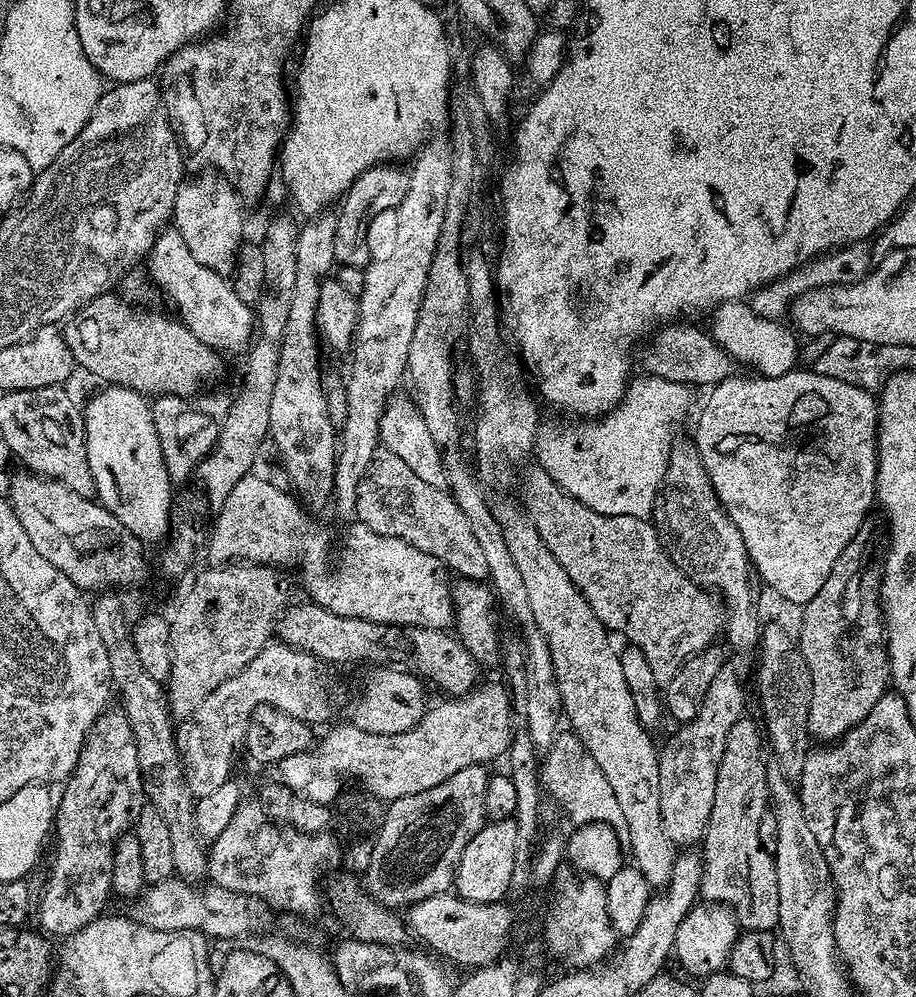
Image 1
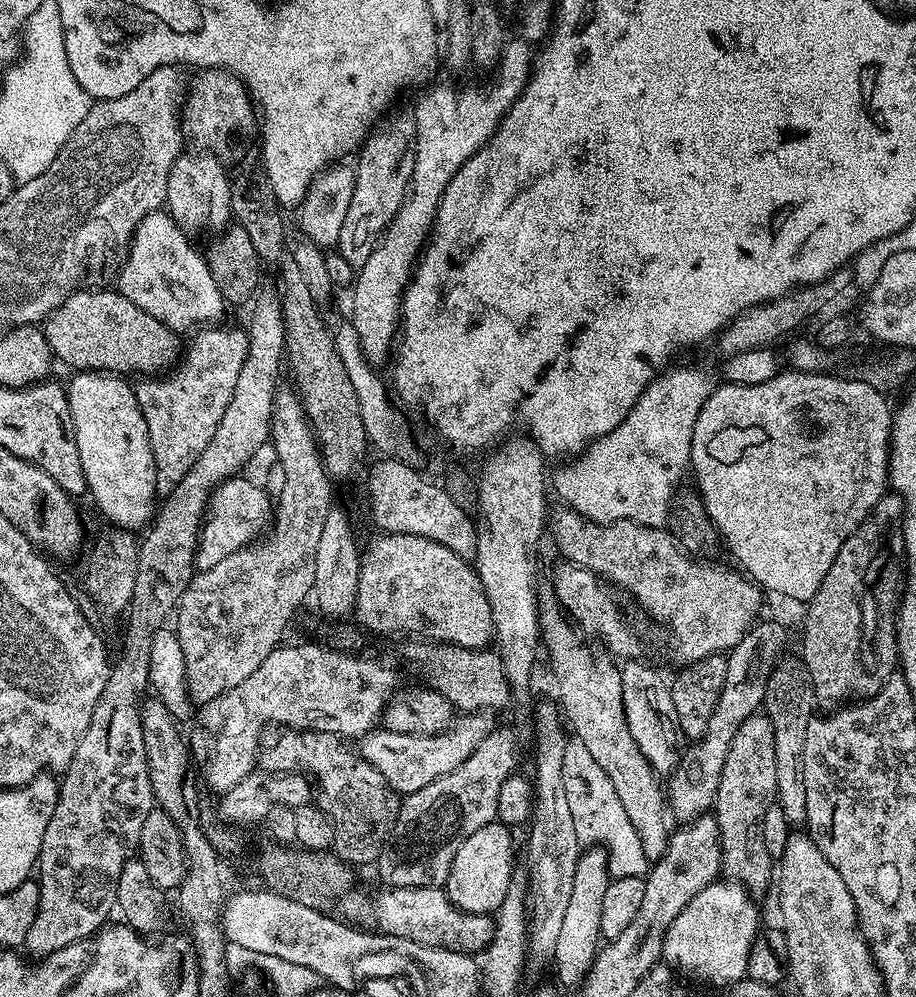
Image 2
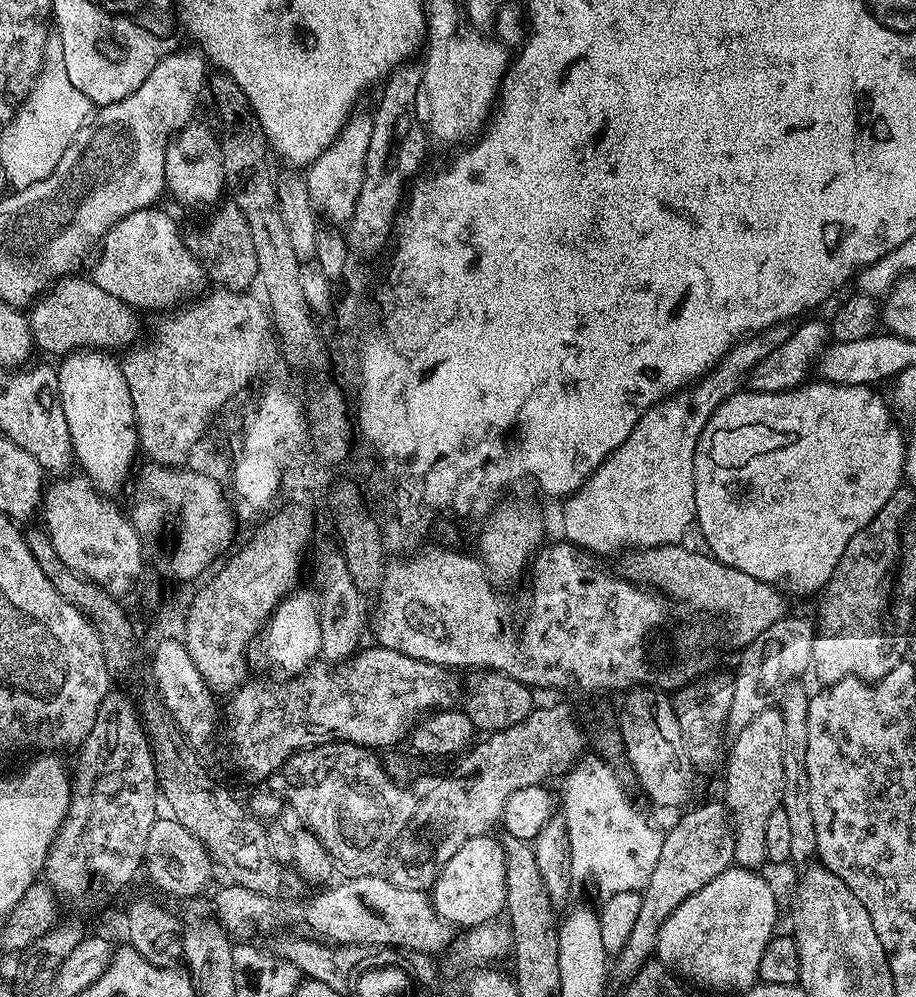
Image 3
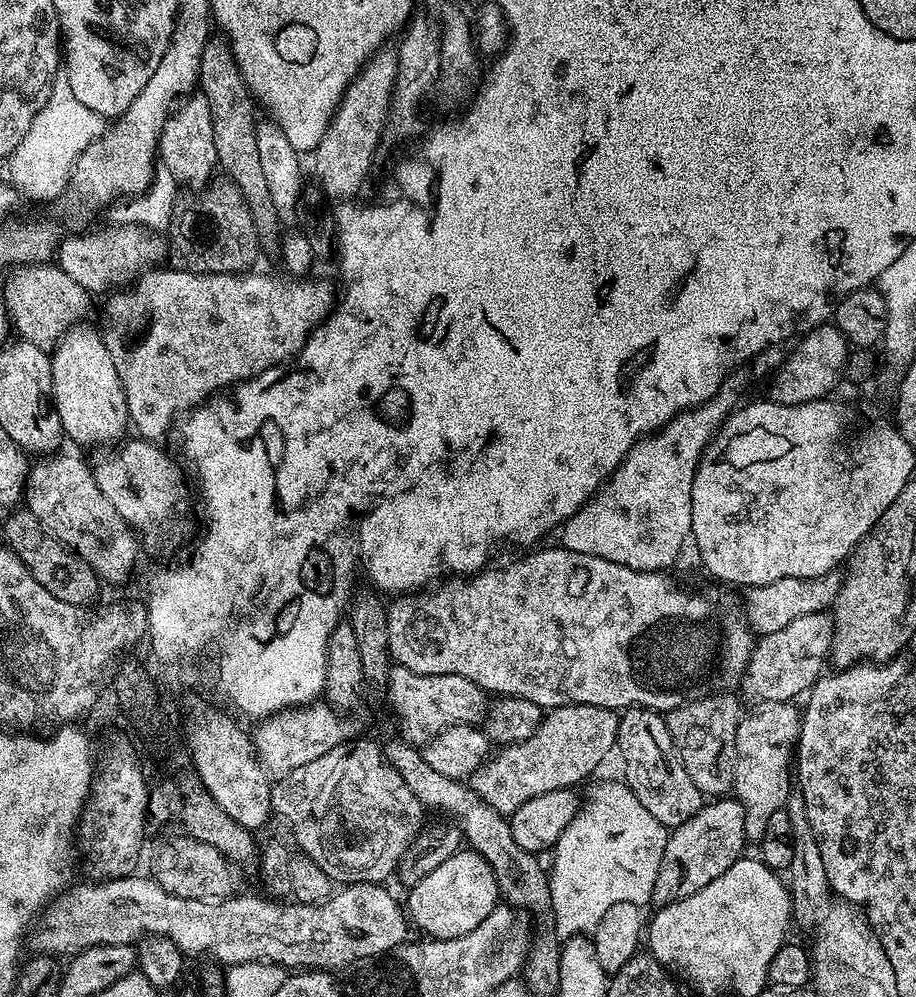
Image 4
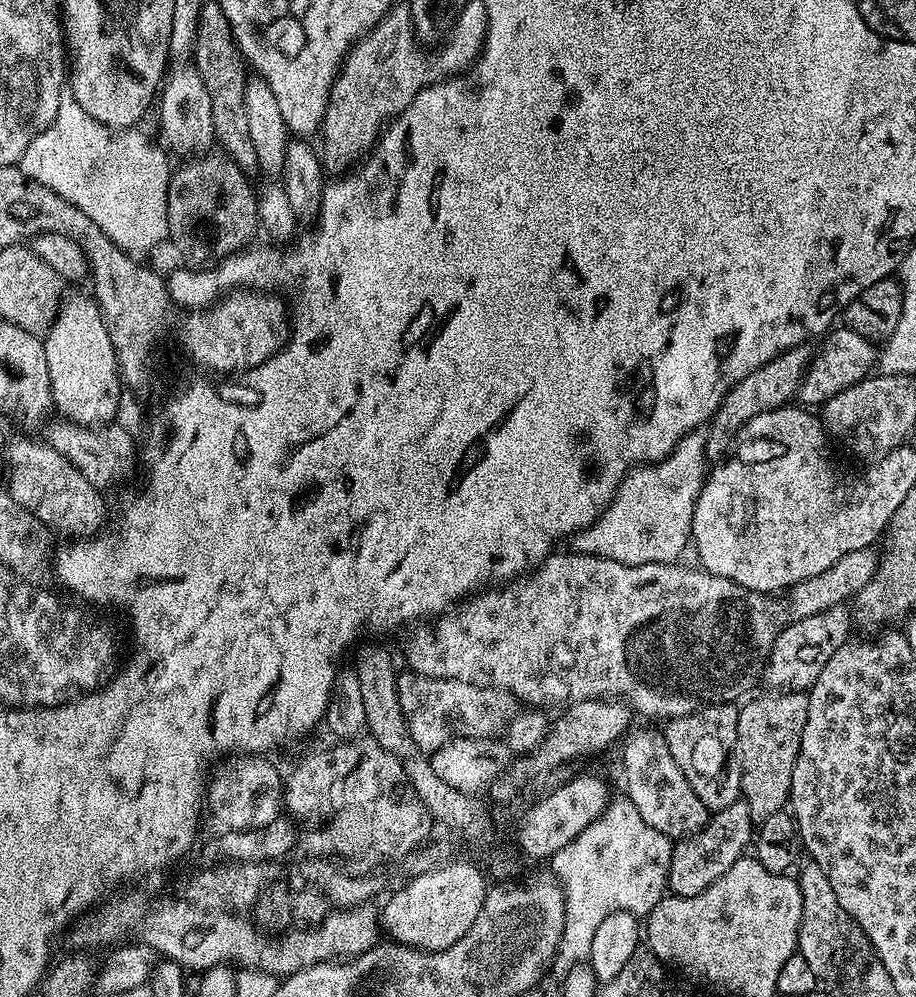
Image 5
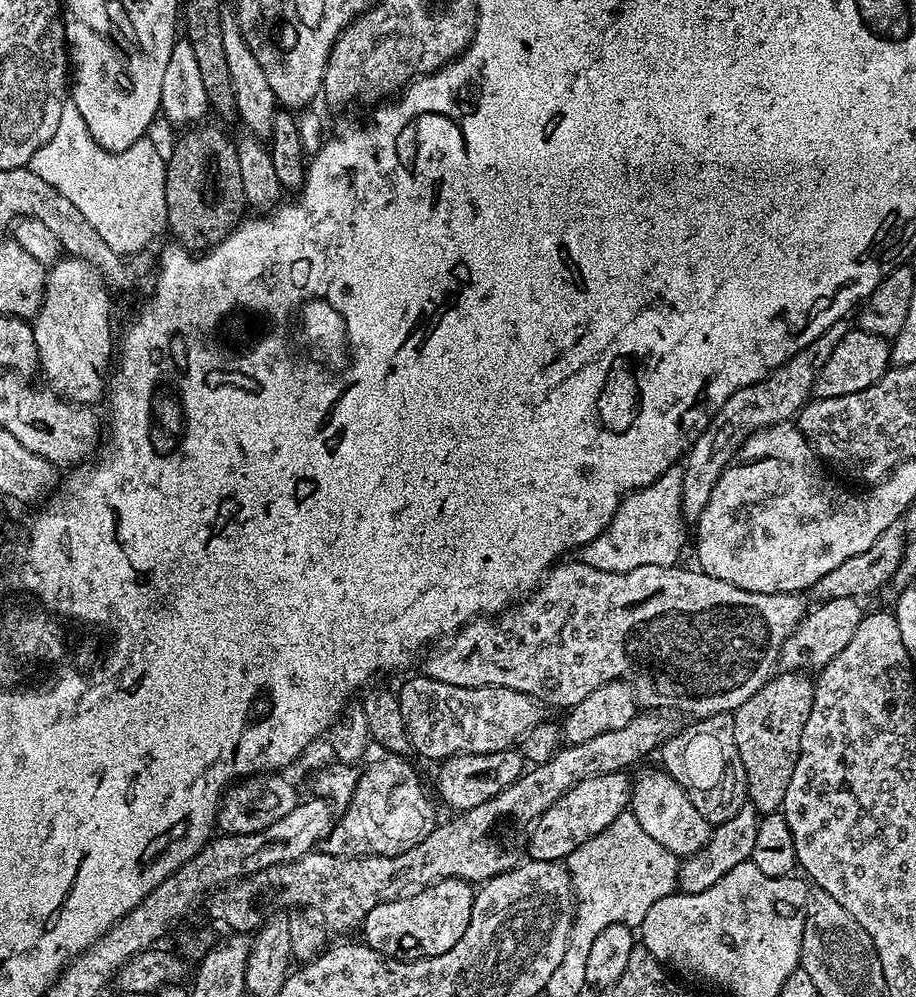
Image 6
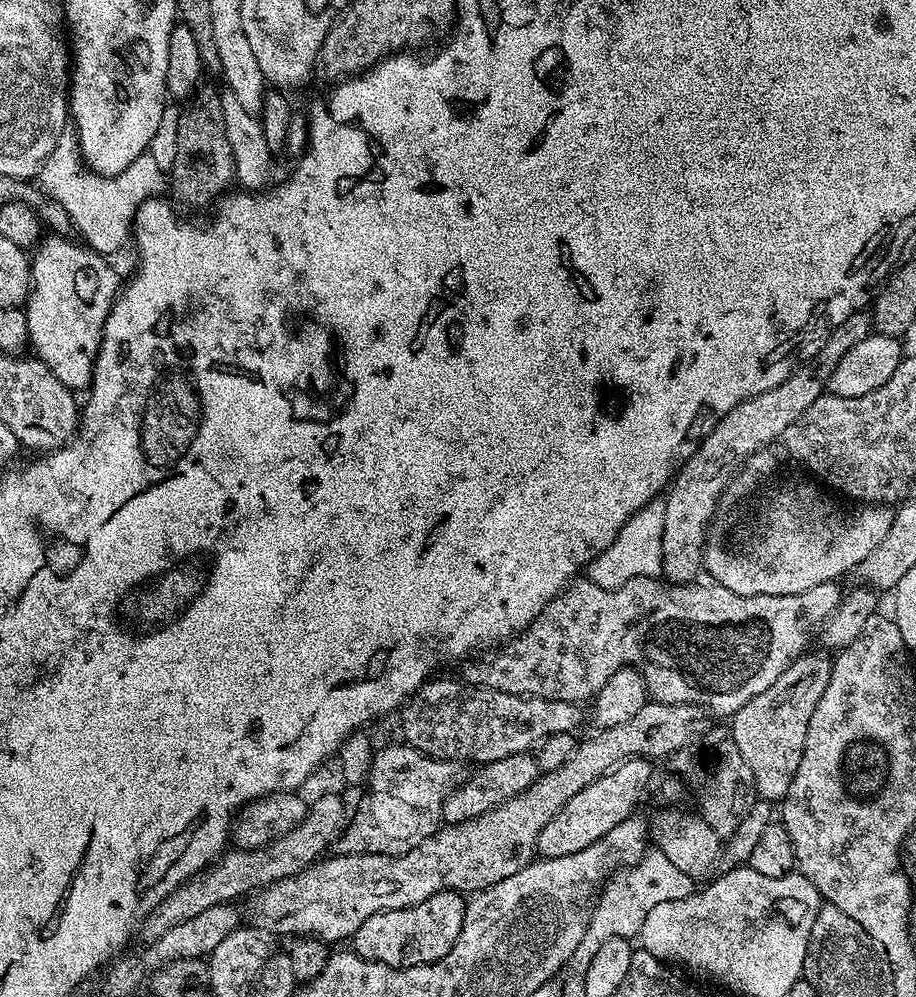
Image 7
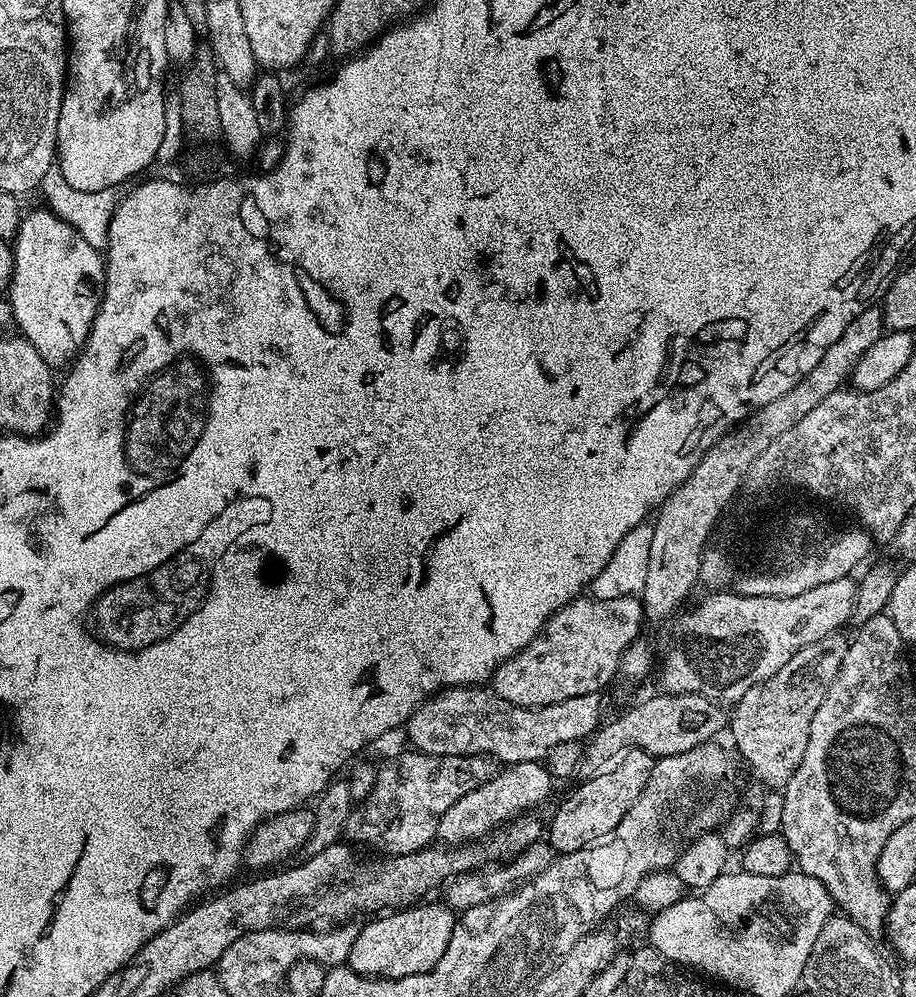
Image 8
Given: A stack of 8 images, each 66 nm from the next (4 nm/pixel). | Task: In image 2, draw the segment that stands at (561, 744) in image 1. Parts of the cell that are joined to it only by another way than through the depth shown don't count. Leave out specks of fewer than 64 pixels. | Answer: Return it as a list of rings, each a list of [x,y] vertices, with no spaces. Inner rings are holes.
[[[573,736],[569,737],[565,744],[562,781],[580,844],[606,850],[609,858],[608,870],[613,879],[643,877],[649,869],[650,861],[642,850],[638,834],[631,825],[630,818],[627,817],[609,776],[603,773],[598,762],[591,757],[590,750],[583,746],[580,739]]]

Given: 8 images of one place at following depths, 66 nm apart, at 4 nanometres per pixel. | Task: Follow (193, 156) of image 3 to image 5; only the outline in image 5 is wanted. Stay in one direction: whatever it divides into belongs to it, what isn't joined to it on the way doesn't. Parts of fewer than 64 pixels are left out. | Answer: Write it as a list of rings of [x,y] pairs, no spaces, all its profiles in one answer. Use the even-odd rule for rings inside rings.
[[[191,62],[177,63],[171,69],[172,77],[163,81],[158,92],[160,100],[160,132],[164,135],[163,143],[180,158],[191,158],[213,147],[214,114],[210,114],[210,90],[198,78],[196,65]],[[176,67],[176,69],[174,69]],[[168,80],[168,81],[167,81]],[[168,144],[169,145],[168,145]],[[172,148],[173,149],[172,149]]]

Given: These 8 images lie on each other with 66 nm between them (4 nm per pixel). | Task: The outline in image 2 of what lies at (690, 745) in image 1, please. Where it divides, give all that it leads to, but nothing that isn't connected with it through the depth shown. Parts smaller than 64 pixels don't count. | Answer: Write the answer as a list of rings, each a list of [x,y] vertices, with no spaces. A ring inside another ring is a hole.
[[[760,622],[727,653],[726,682],[718,706],[714,706],[714,714],[710,714],[710,726],[706,726],[706,734],[691,745],[692,749],[681,755],[680,764],[666,780],[666,804],[675,819],[677,816],[680,822],[687,822],[713,811],[722,766],[726,766],[726,754],[730,754],[730,742],[734,734],[738,734],[738,726],[761,711],[772,670],[787,644],[788,632],[782,625]]]

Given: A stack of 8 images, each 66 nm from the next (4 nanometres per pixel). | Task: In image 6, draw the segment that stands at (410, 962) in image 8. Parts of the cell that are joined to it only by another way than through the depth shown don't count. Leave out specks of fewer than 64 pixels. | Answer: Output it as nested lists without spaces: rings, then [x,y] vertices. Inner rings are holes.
[[[452,876],[429,884],[411,894],[405,894],[390,902],[382,902],[366,914],[362,925],[363,943],[387,956],[402,960],[426,960],[429,956],[446,954],[470,926],[470,914],[474,906],[474,888],[469,881]]]

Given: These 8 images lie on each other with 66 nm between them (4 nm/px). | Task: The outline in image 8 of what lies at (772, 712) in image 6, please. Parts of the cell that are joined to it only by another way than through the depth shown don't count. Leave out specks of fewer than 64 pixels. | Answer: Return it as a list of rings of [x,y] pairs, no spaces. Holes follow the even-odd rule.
[[[833,634],[818,638],[818,642],[810,646],[802,646],[774,678],[766,678],[766,682],[746,690],[731,709],[730,732],[732,728],[735,751],[765,784],[765,789],[782,790],[790,778],[794,778],[794,770],[798,770],[802,754],[806,754],[806,742],[810,742],[810,722],[814,722],[814,714],[818,714],[826,690],[830,690],[842,666],[842,658],[846,658],[848,642],[847,635]]]

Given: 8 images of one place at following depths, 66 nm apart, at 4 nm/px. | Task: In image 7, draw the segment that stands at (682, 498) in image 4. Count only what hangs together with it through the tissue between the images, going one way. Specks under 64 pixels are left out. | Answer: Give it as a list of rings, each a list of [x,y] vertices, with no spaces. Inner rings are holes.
[[[657,498],[652,500],[642,510],[638,510],[618,530],[614,542],[602,550],[591,562],[586,569],[586,579],[594,582],[603,588],[617,588],[634,578],[643,576],[659,577],[664,565],[662,558],[662,526],[664,525],[664,502],[663,499]]]

